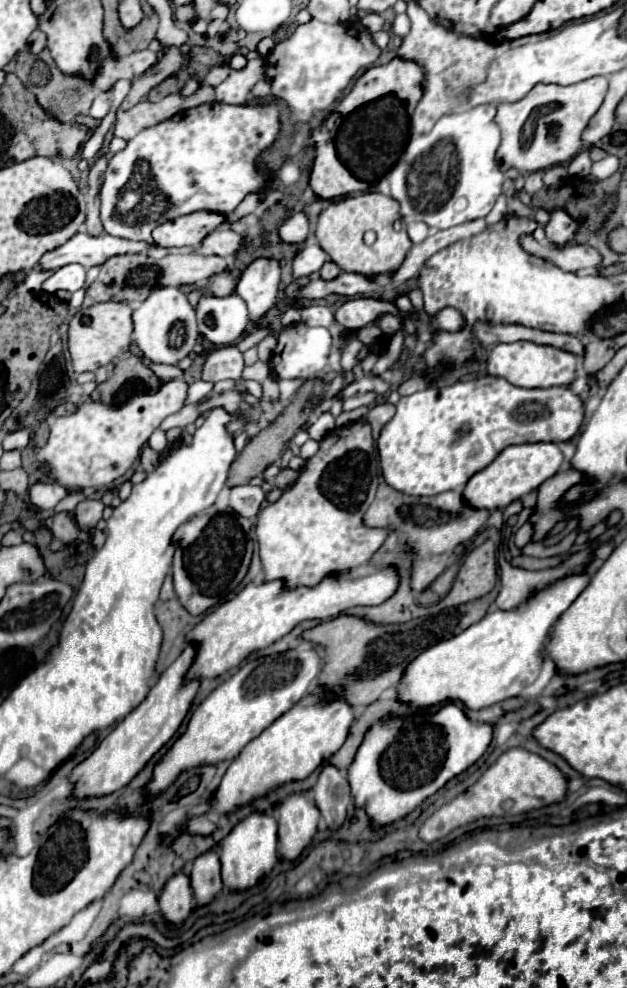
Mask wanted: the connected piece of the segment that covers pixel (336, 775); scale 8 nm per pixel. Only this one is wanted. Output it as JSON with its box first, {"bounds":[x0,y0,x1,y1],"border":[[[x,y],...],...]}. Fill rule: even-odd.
{"bounds":[313,765,351,831],"border":[[[333,765],[323,767],[313,787],[313,801],[321,811],[327,829],[337,831],[343,825],[347,817],[347,805],[351,803],[347,773],[335,769]]]}

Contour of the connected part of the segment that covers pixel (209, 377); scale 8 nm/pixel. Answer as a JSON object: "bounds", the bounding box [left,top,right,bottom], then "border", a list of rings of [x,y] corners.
{"bounds":[203,345,243,381],"border":[[[235,345],[219,347],[207,355],[203,365],[203,381],[221,381],[221,379],[239,379],[243,371],[243,353]]]}

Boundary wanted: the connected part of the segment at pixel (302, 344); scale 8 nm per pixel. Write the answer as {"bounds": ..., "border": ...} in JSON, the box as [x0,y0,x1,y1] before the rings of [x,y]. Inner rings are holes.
{"bounds":[271,323,331,379],"border":[[[297,323],[293,327],[283,327],[277,333],[277,349],[275,353],[281,357],[277,359],[277,365],[271,361],[271,371],[275,379],[295,379],[295,378],[321,378],[327,370],[327,359],[329,359],[329,349],[331,349],[331,333],[325,327],[309,327],[305,323]],[[285,345],[293,349],[293,353],[285,353]]]}

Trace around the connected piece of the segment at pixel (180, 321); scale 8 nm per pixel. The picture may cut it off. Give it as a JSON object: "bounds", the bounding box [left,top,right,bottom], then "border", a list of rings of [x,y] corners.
{"bounds":[133,287,199,365],"border":[[[175,287],[155,289],[149,295],[149,299],[143,301],[135,309],[133,323],[135,323],[133,341],[141,349],[143,357],[147,357],[151,363],[177,365],[181,359],[185,359],[193,351],[193,347],[199,339],[195,309],[189,305],[187,297]]]}

